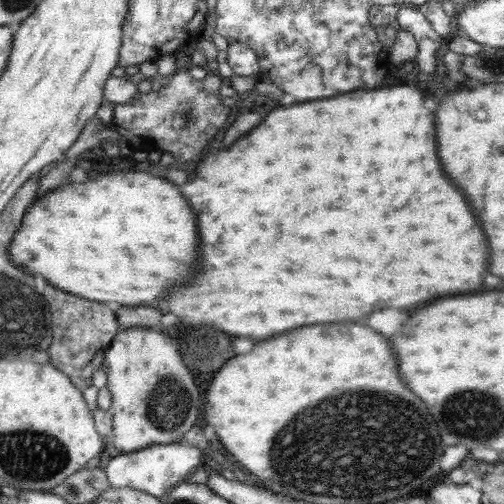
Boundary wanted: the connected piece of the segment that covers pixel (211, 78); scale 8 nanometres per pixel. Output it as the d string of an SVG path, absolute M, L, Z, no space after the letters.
M186 69L181 70L159 91L139 92L131 102L117 104L113 109L112 126L124 137L126 150L136 155L144 156L155 149L169 152L179 162L199 160L207 150L209 140L217 130L225 128L231 116L229 108L219 102L221 82L214 71L207 70L202 80L194 80Z

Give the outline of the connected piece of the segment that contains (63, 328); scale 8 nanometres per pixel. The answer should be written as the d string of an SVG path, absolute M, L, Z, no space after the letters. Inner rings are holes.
M45 284L45 298L53 314L53 339L47 350L49 362L72 377L82 391L91 388L93 374L104 368L109 348L119 332L119 319L114 305L85 300L75 294L63 292L53 284Z

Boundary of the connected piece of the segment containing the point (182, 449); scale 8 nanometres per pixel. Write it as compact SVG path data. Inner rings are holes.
M184 441L169 444L151 444L141 450L113 457L106 465L107 477L113 487L133 487L152 496L165 498L172 484L183 482L187 474L197 466L201 452Z

